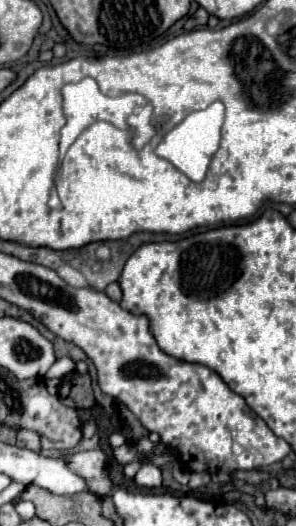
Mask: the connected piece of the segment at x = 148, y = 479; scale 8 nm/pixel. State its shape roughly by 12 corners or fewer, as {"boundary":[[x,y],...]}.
{"boundary":[[146,463],[134,476],[140,488],[162,485],[162,471]]}

